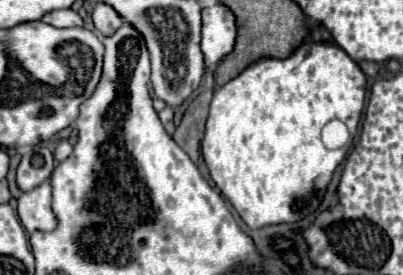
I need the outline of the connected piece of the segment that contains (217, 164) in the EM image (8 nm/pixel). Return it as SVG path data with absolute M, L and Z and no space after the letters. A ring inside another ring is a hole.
M328 43L302 45L288 59L260 59L248 65L236 79L216 89L200 153L216 187L250 229L298 223L320 207L332 173L346 157L346 149L326 149L320 141L320 131L328 121L342 119L350 135L354 135L364 109L364 93L366 77L360 67L340 47Z

